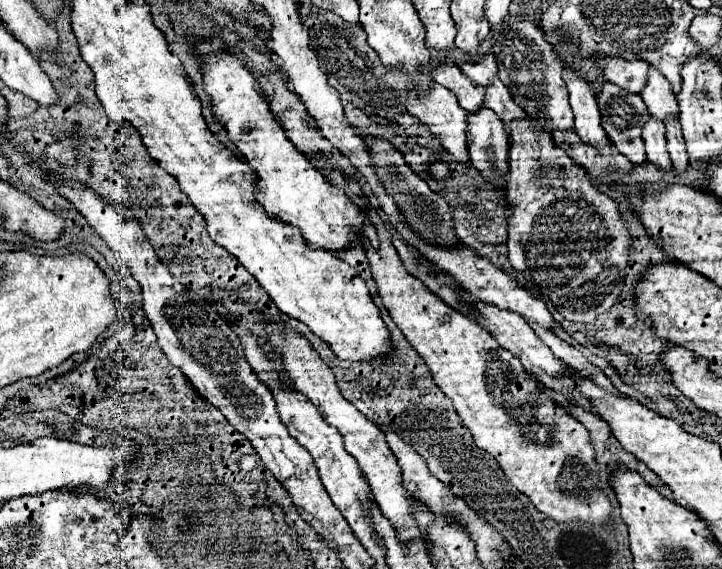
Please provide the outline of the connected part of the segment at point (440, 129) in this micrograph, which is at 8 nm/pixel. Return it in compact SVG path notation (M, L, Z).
M431 83L429 91L425 97L419 97L415 93L409 95L409 101L407 101L407 111L413 113L421 123L425 123L433 135L439 137L441 145L453 155L453 159L457 163L465 163L465 165L471 165L471 159L469 159L469 151L467 151L467 137L465 137L465 129L467 129L467 113L463 111L463 107L459 105L457 97L441 87L439 83Z

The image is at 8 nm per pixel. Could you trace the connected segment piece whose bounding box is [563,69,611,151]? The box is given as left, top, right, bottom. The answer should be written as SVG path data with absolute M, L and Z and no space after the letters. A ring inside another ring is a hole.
M571 69L563 71L563 79L569 87L569 101L575 115L575 131L581 141L589 143L591 147L597 147L597 151L601 151L601 147L609 147L611 141L601 127L601 113L591 87Z

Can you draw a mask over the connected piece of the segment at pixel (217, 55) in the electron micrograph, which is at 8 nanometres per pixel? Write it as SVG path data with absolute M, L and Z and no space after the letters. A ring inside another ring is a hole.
M217 39L197 43L195 53L203 57L201 73L205 79L205 91L213 101L217 121L227 129L231 141L245 155L247 163L259 177L255 197L265 207L267 215L299 227L309 247L315 249L345 249L359 239L359 231L365 231L365 235L377 247L379 239L367 215L351 203L341 186L325 180L320 170L315 169L307 157L285 137L285 131L269 111L269 105L257 89L249 69L239 59L225 53L223 43ZM351 231L355 231L355 235Z

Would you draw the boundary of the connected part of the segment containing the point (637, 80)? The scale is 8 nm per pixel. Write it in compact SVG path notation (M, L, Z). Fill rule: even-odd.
M601 59L601 69L605 77L623 87L625 91L641 93L647 83L647 71L649 63L645 61L625 61L625 59Z

